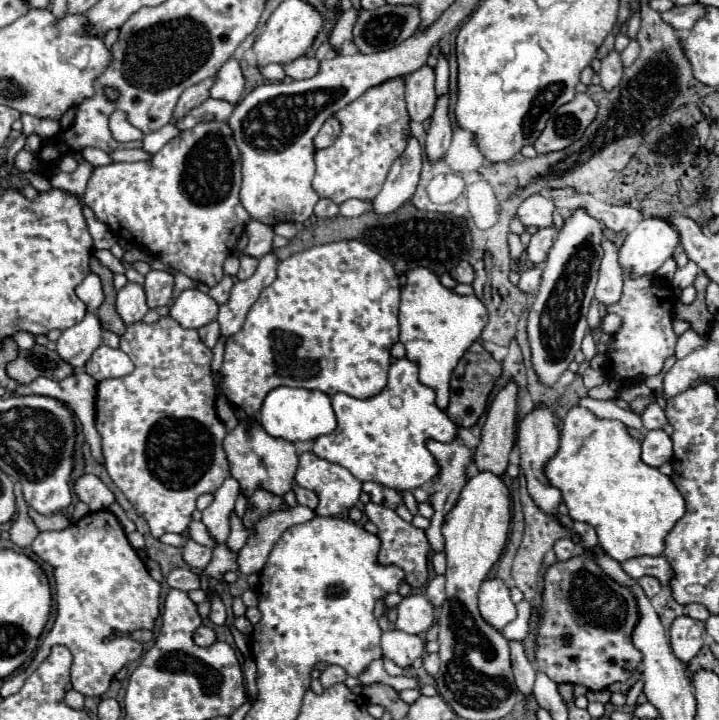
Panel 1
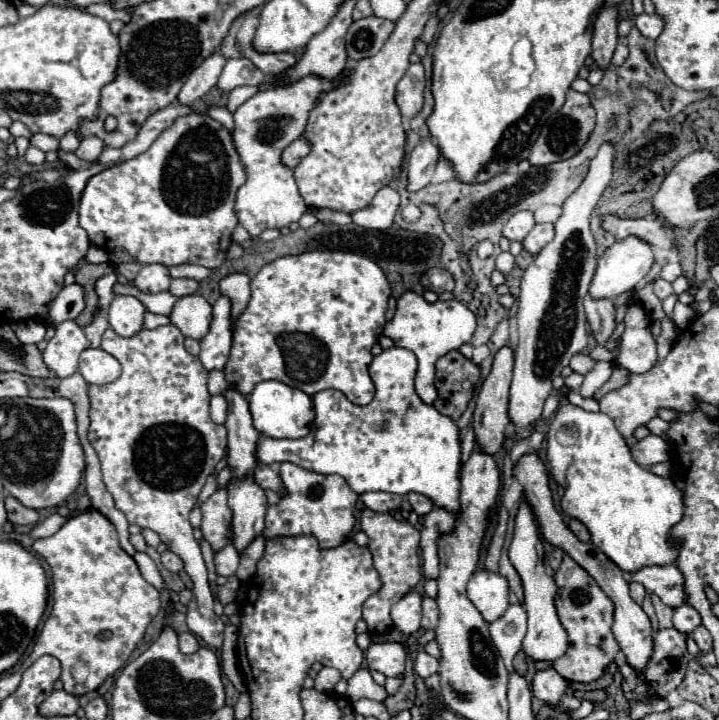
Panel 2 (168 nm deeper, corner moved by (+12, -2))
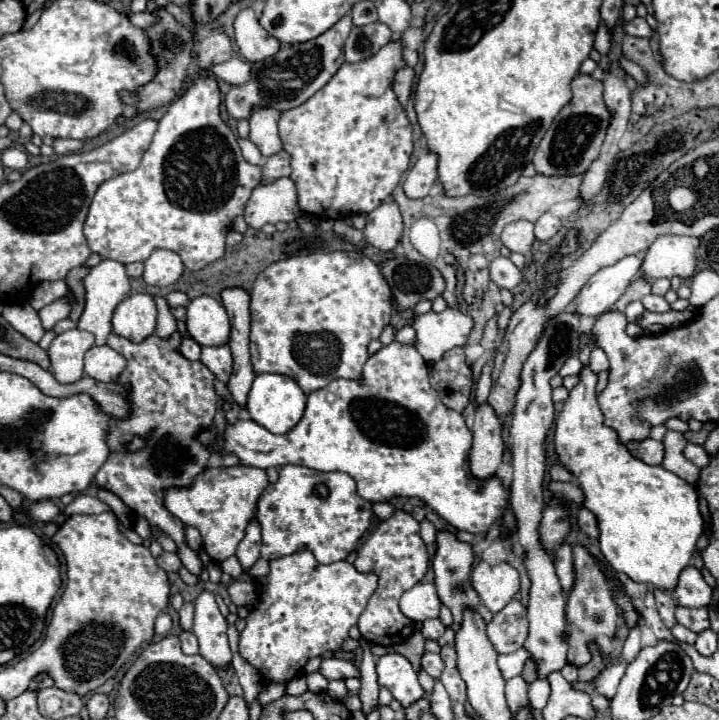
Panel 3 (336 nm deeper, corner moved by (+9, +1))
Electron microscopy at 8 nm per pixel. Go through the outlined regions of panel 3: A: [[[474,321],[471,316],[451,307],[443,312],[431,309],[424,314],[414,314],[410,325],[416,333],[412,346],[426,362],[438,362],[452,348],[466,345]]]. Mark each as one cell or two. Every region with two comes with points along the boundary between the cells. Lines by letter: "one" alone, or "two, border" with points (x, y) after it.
A: one

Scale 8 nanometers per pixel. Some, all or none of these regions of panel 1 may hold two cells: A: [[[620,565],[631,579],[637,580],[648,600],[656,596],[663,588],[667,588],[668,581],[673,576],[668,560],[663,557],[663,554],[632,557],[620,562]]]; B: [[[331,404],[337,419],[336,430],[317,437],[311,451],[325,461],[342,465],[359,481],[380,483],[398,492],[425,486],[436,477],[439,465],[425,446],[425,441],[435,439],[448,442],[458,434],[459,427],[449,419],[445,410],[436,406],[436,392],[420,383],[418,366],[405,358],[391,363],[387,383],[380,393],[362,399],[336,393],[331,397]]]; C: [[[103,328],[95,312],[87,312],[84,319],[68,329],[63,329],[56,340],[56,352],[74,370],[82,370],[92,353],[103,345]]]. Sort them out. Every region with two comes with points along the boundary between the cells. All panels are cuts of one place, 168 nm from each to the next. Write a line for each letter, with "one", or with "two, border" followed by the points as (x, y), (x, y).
A: two, border (636, 579), (645, 574), (654, 576), (662, 588)
B: one
C: one

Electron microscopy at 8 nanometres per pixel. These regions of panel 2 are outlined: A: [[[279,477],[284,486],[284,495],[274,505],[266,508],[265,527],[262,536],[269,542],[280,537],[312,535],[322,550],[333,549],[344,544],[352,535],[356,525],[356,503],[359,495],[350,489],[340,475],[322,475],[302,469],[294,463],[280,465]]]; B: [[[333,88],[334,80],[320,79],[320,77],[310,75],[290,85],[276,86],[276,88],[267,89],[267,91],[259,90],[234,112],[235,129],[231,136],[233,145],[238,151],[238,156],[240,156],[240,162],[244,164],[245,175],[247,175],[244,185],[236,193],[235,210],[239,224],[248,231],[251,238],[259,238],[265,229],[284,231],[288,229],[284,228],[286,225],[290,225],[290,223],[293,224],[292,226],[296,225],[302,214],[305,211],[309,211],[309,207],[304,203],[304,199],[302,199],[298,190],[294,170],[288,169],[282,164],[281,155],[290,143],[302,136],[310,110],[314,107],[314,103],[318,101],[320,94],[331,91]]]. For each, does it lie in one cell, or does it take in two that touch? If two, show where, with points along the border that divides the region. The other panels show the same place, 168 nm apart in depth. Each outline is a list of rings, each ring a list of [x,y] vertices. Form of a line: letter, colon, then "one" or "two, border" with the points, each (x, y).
A: one
B: one

